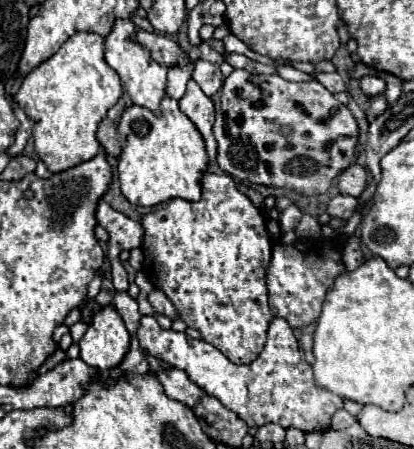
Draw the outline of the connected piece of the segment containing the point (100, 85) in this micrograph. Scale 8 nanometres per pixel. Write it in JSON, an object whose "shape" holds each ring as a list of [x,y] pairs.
{"shape":[[[76,32],[62,48],[36,66],[16,92],[16,102],[32,122],[34,148],[50,172],[78,166],[100,152],[96,128],[122,96],[118,74],[104,60],[104,38],[90,32]]]}

